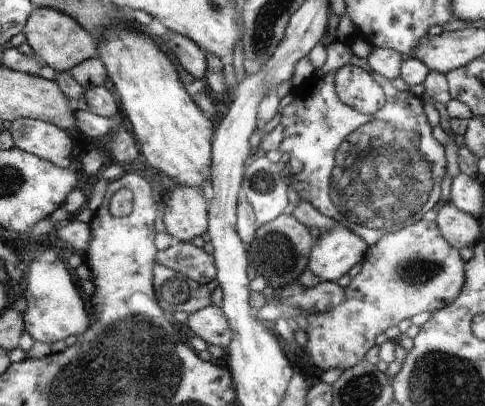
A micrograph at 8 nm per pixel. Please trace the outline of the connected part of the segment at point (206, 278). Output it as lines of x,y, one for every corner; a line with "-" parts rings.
178,242
158,254
160,265
171,268
185,278
207,285
216,278
215,258
191,242

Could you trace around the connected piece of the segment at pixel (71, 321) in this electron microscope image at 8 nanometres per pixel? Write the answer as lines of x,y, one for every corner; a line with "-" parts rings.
52,247
46,248
37,259
32,260
25,268
27,290
25,299
27,310
23,315
25,332
36,342
54,344
58,340
76,337
90,327
88,312
84,310
84,300
66,268
66,264
56,256

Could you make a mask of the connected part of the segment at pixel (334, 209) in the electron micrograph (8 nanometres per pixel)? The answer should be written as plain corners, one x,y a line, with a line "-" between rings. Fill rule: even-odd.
331,38
326,43
326,52
327,60
325,64
318,69
314,69
314,72
302,82
299,86
292,88
291,92
294,92
294,100
290,102
282,110
281,124
284,126
283,130
283,140
279,144
278,150
283,153
283,164
290,166
290,180
292,181
292,188
298,192
301,200
308,201
320,214
324,216
333,218
339,224
343,224
346,228
352,230
352,232
357,233
363,240
368,244
368,246
374,246
384,234
388,232
398,232
398,230
406,228
411,224
414,224
418,219
422,219
422,216
428,210
434,209
441,202
440,200
440,184
442,179
446,176
446,158
445,158
445,147
436,139
436,134
433,134
433,128
424,112
423,102
419,99
418,90
409,90
409,91
400,91
398,88
394,87
394,84
380,76
377,72
372,70
372,67
369,65
367,59
361,59
356,57
352,53
350,45
-
346,65
356,65
363,67
364,70
367,70
372,76
373,80
376,80
380,86
382,86
385,100
384,106
376,112
376,114
365,115
355,111
350,108
348,105
344,104
338,94
336,94
336,88
334,88
334,81
336,78
336,72
-
300,162
300,172
291,172
291,169
294,168
292,164
298,164

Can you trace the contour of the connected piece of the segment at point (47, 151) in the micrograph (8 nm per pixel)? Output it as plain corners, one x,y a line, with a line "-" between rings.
18,118
6,126
16,148
48,159
56,166
69,168
74,144
62,128
32,118

